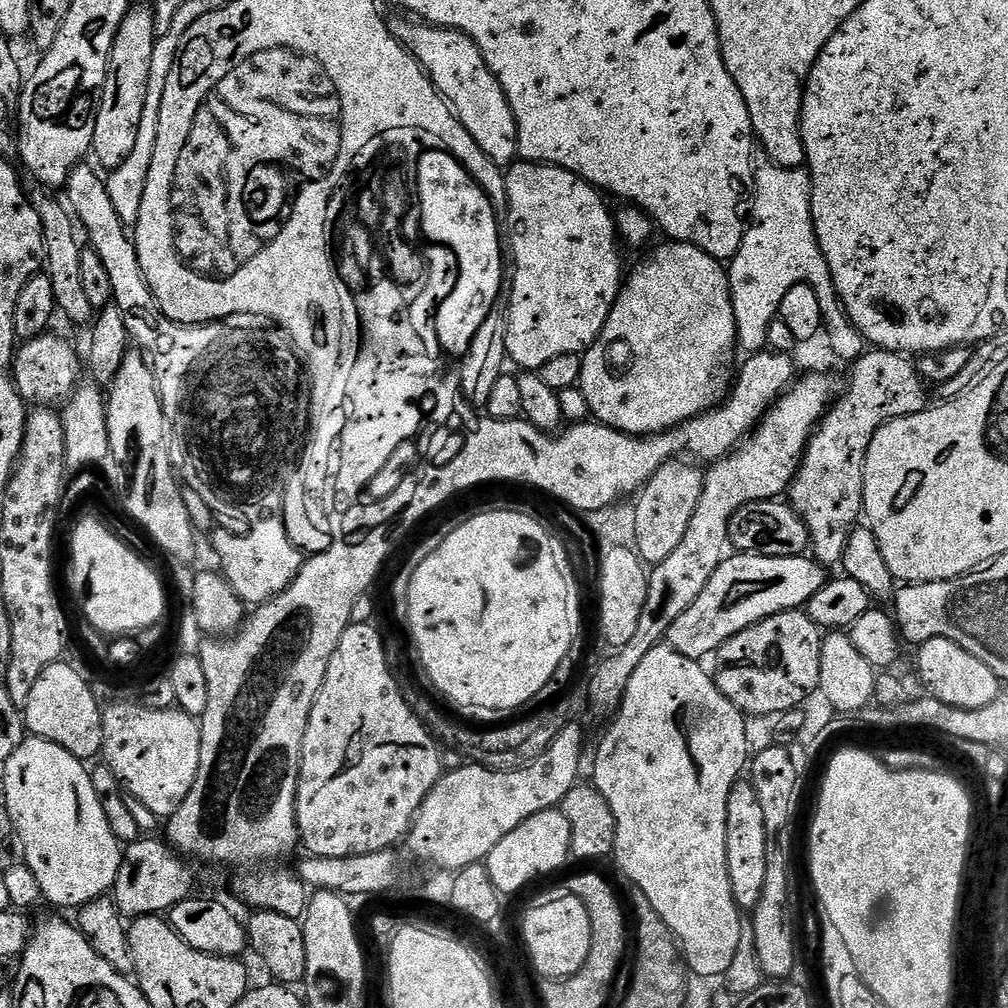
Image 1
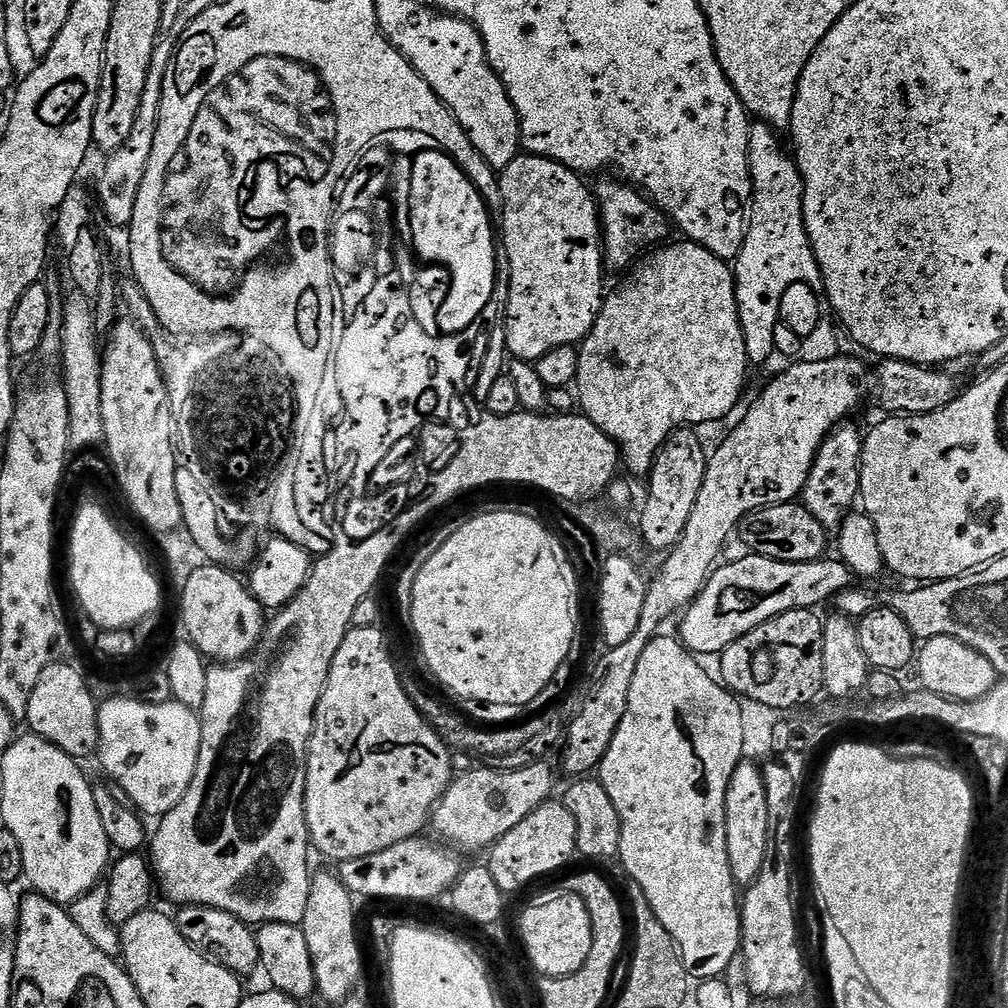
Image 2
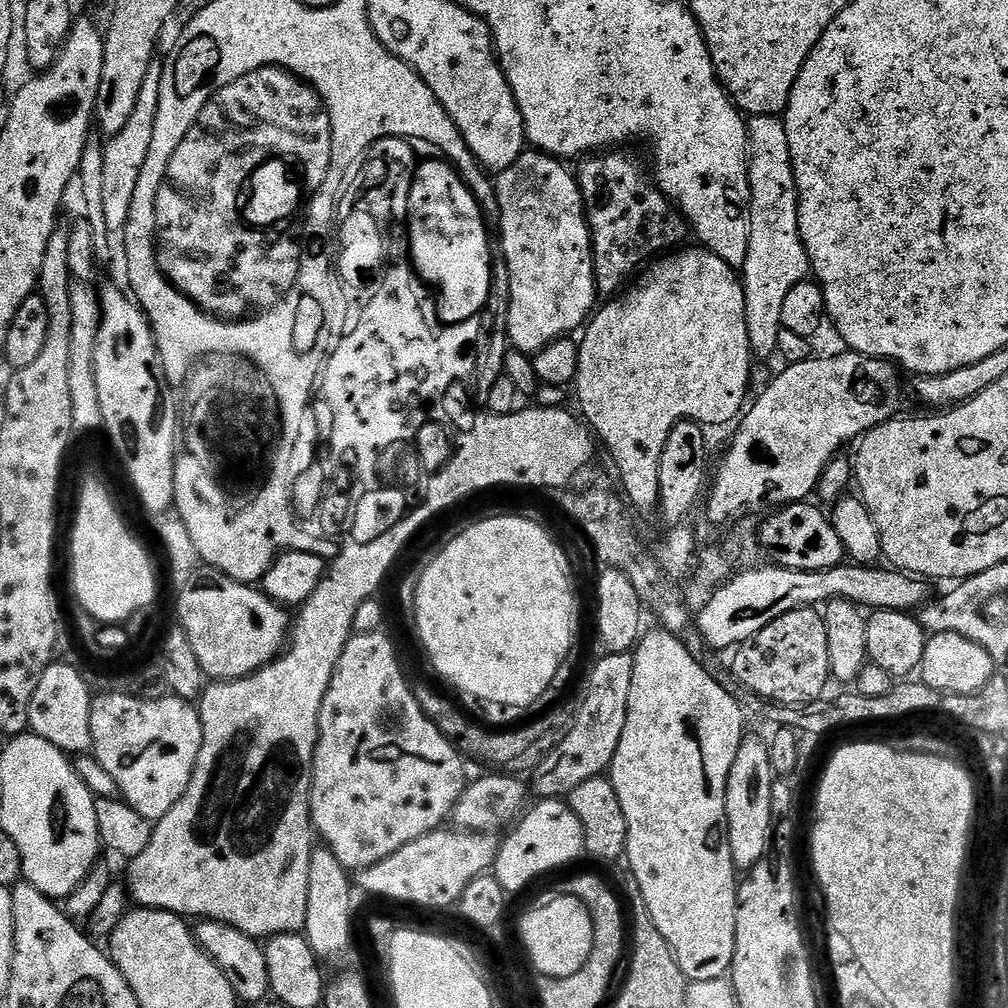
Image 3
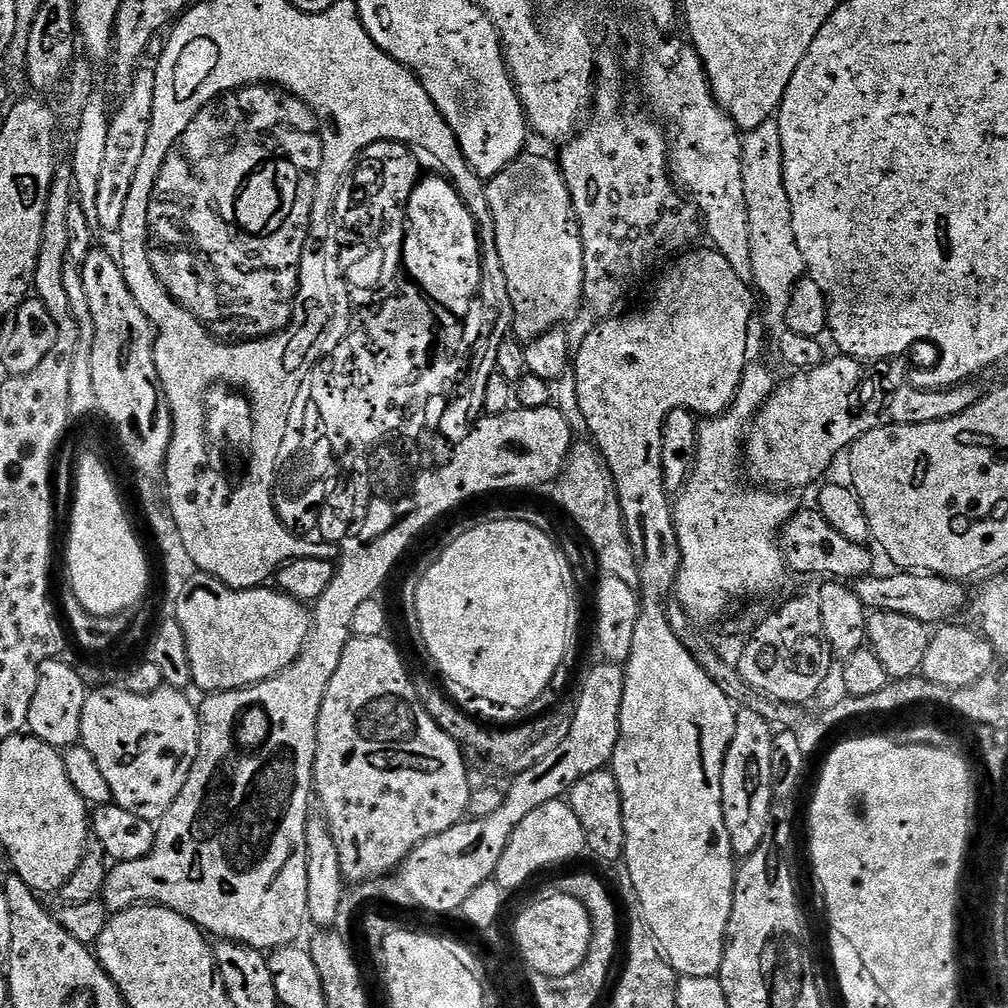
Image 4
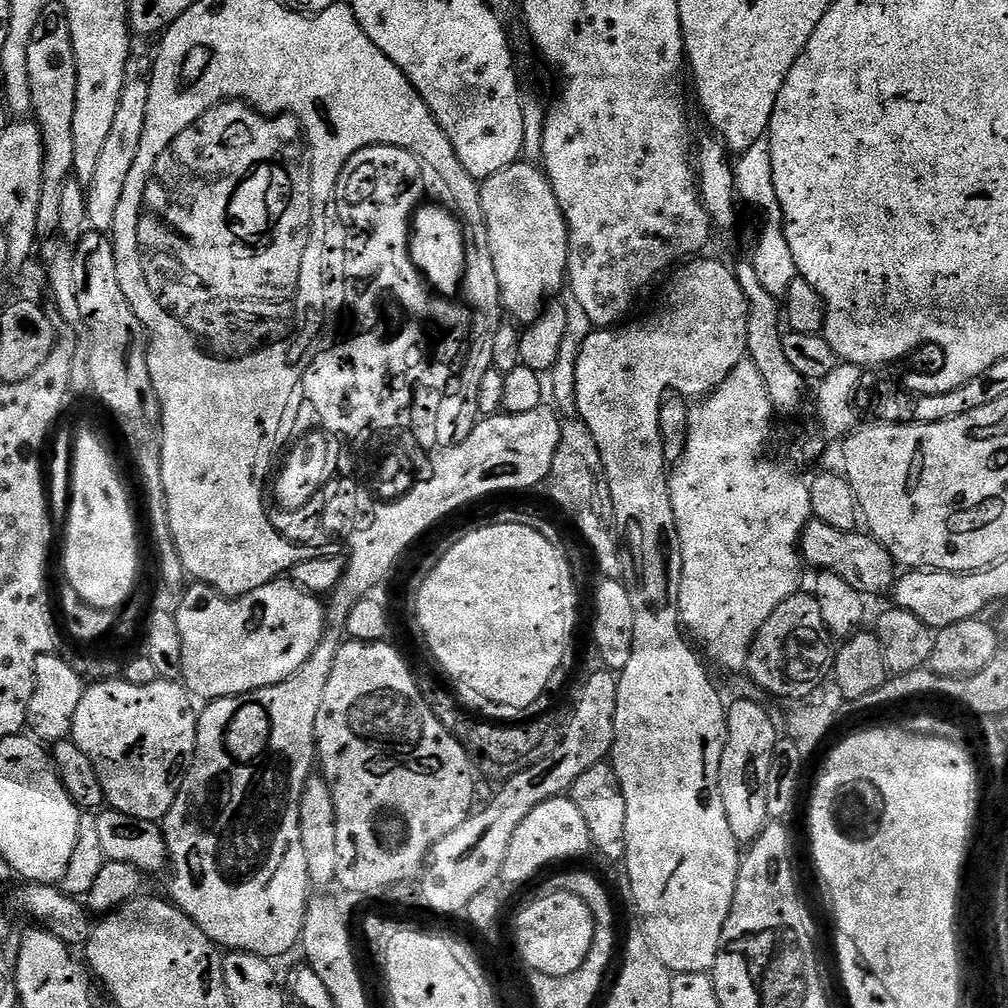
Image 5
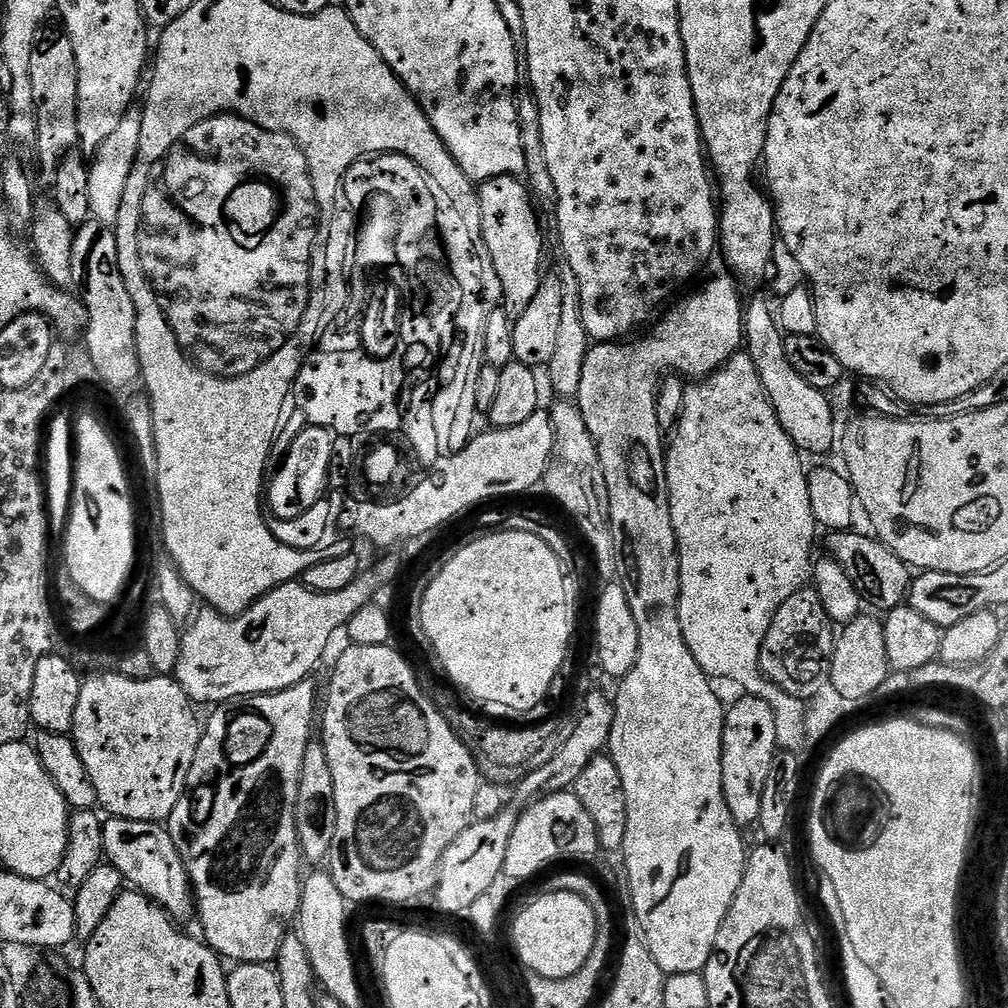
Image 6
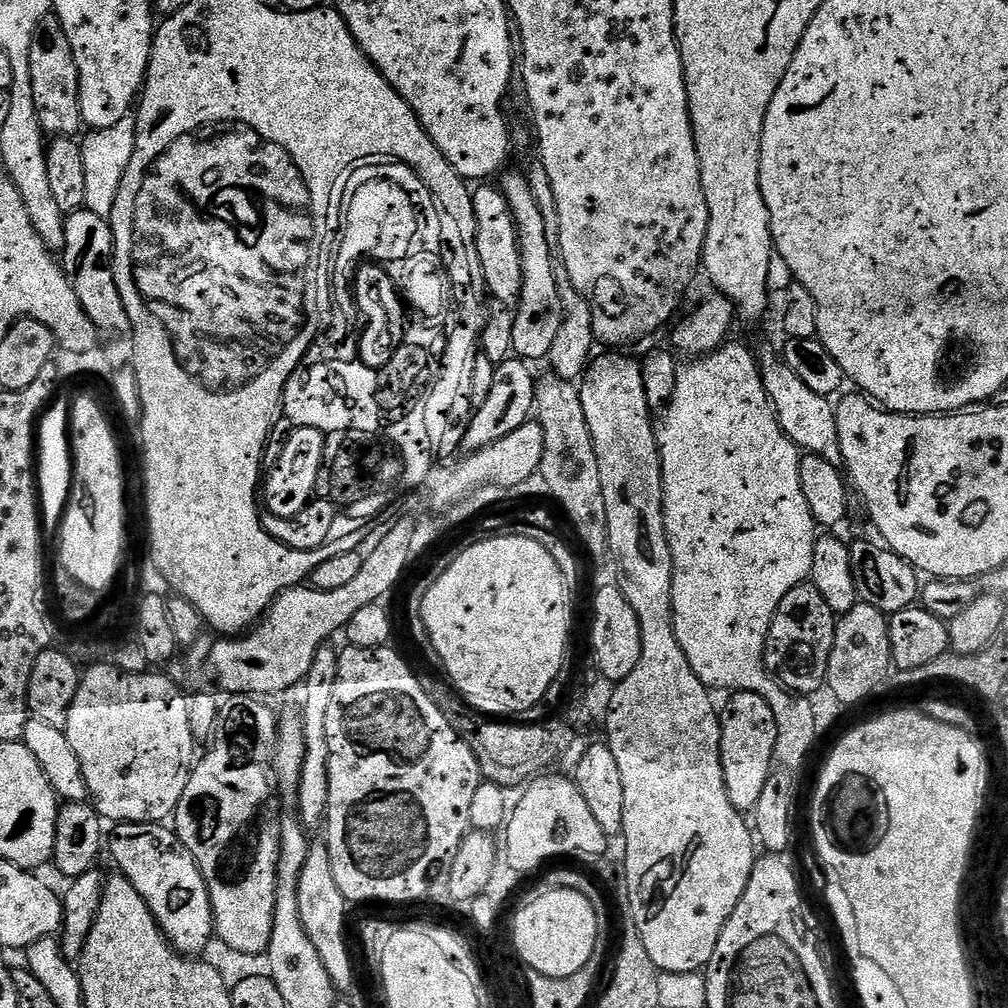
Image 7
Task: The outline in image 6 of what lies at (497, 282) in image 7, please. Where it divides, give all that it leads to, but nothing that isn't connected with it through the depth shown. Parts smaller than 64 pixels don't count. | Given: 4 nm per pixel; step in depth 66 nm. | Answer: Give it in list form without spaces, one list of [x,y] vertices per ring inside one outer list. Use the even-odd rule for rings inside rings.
[[[519,176],[490,178],[479,185],[478,191],[482,206],[482,234],[502,284],[503,299],[509,309],[523,310],[534,302],[534,294],[538,294],[542,279],[540,267],[544,264],[544,232],[536,217],[538,208],[533,194]]]

